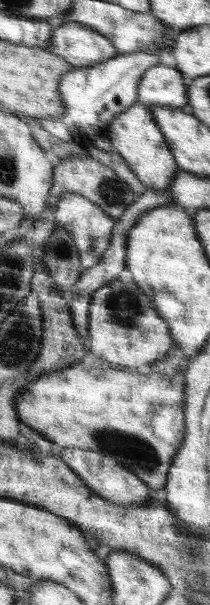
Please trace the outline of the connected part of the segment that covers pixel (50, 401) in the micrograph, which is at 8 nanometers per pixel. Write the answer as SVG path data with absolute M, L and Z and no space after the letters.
M93 352L60 371L43 373L16 396L17 418L21 423L41 432L45 439L59 448L80 448L104 453L120 461L155 491L164 488L168 468L181 442L185 440L184 390L185 372L178 370L171 376L147 372L136 367L111 365Z

